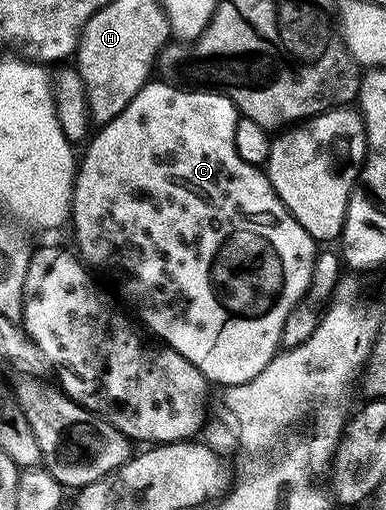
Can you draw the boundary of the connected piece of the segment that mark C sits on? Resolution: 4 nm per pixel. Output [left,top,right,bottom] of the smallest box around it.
[74,79,316,387]

